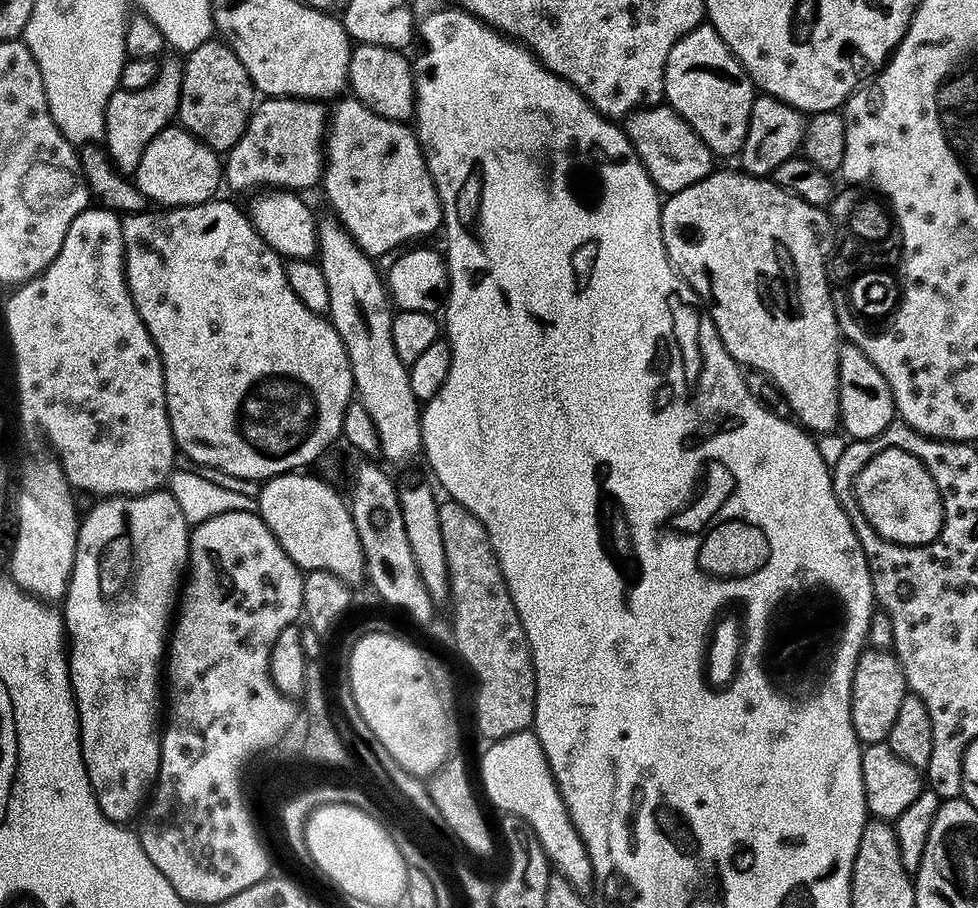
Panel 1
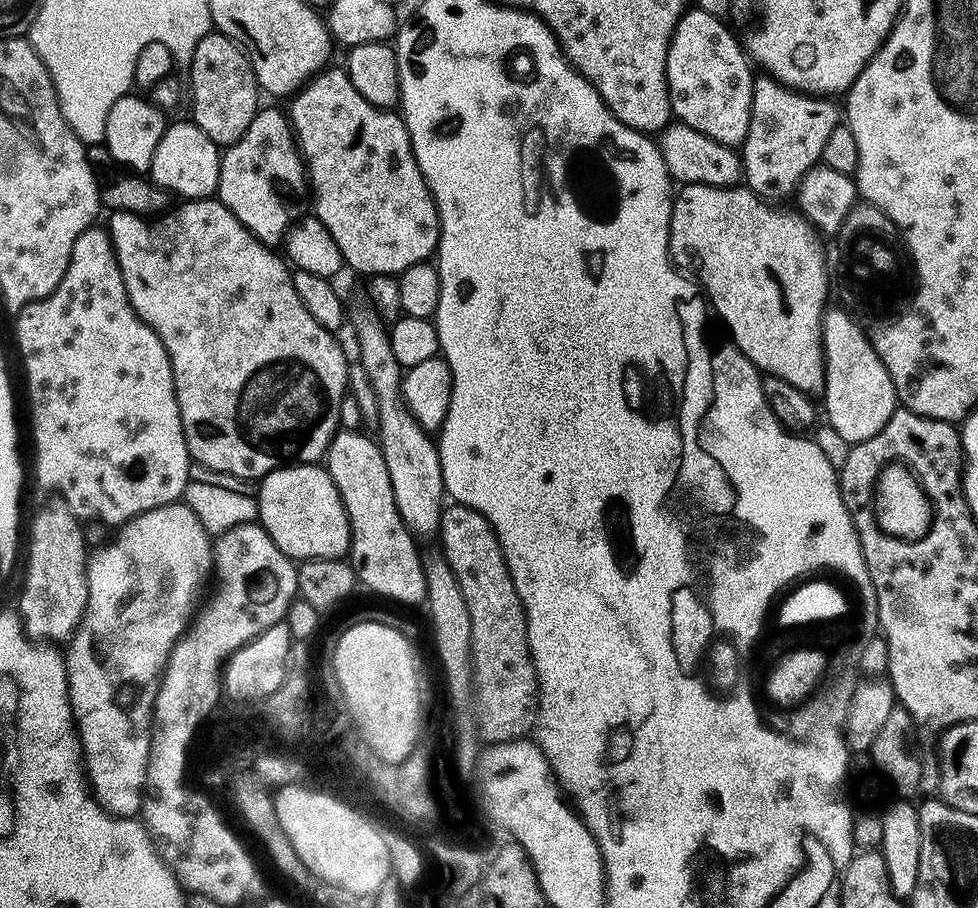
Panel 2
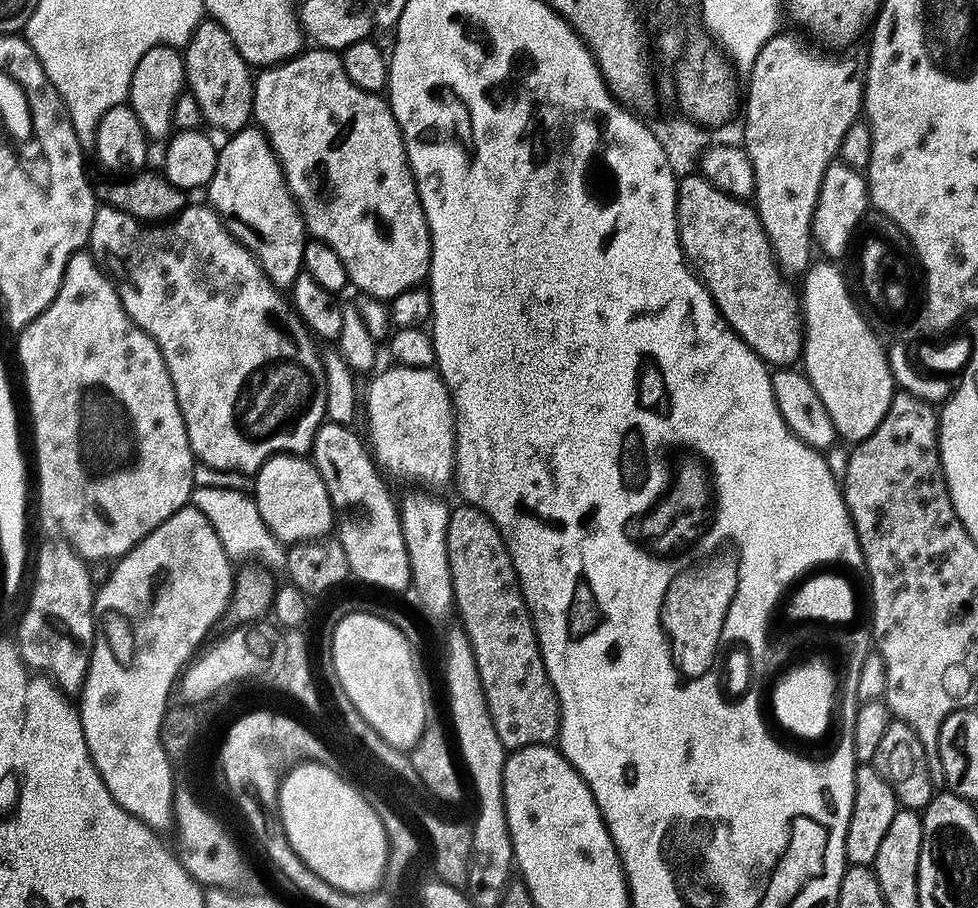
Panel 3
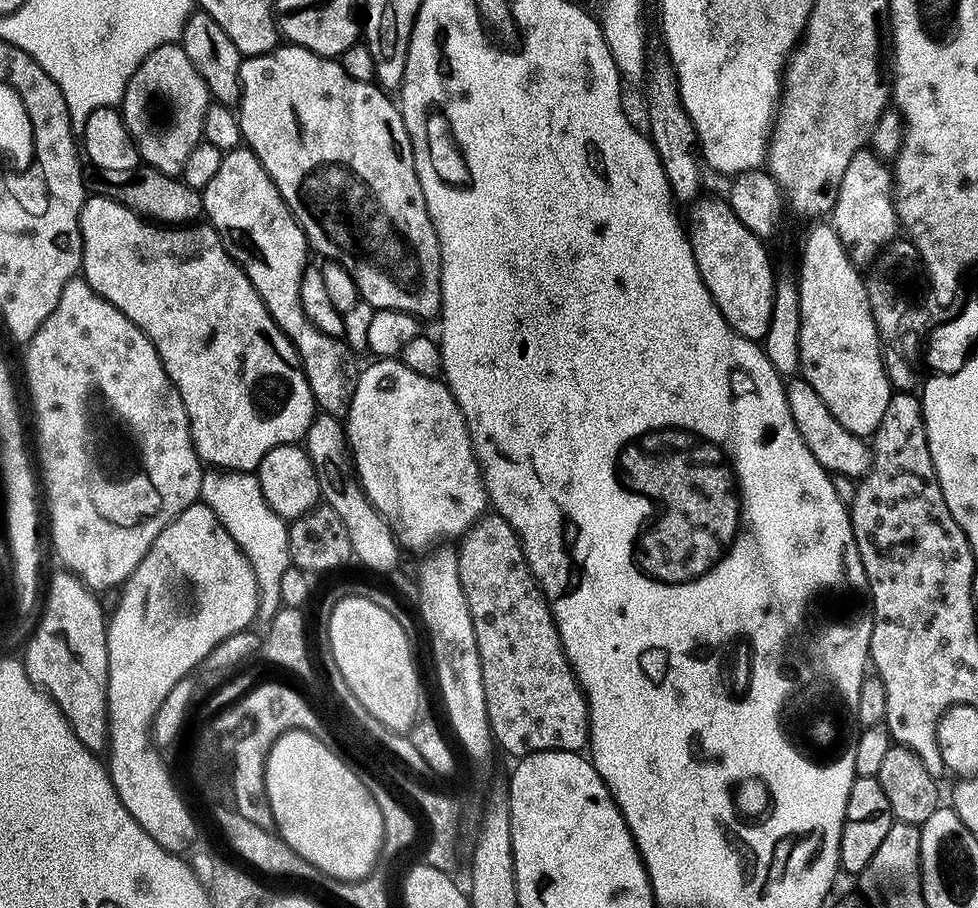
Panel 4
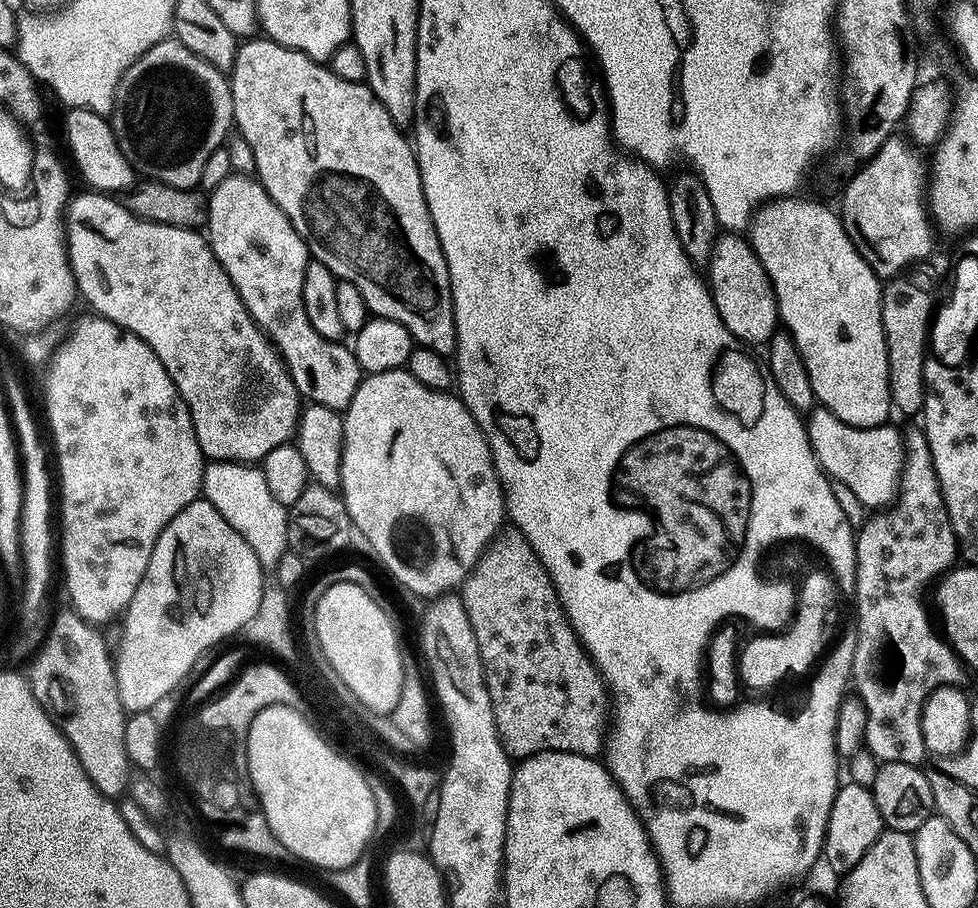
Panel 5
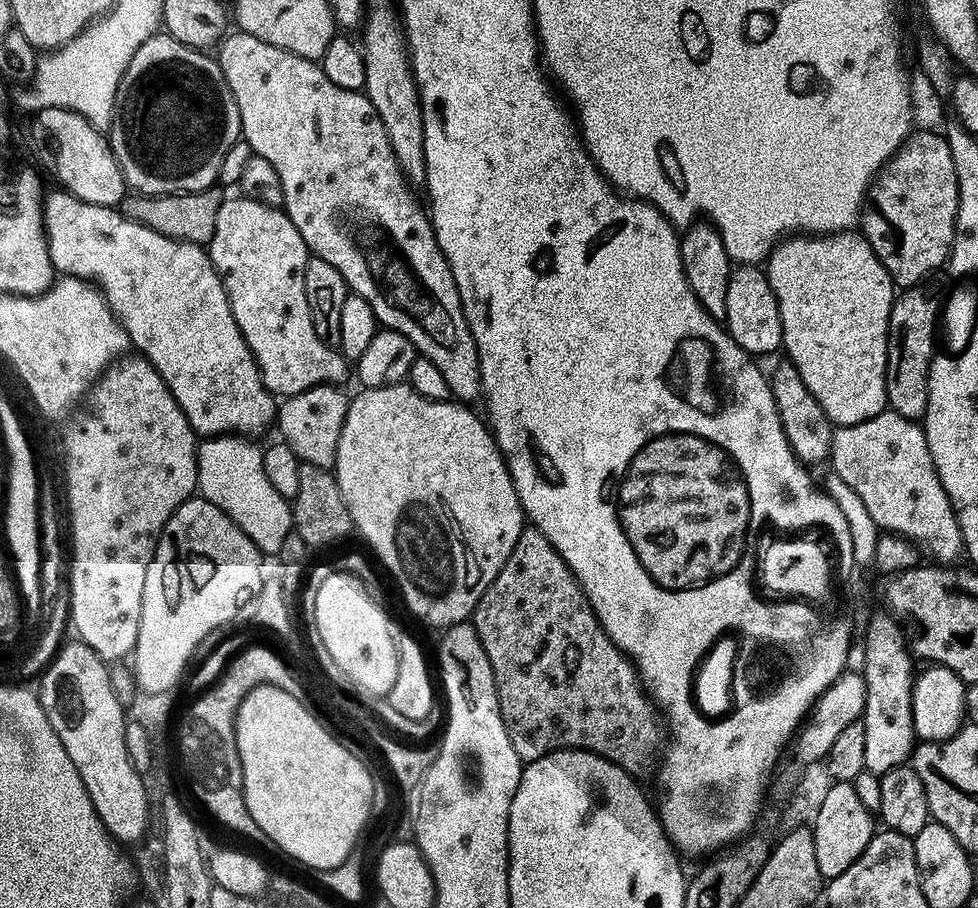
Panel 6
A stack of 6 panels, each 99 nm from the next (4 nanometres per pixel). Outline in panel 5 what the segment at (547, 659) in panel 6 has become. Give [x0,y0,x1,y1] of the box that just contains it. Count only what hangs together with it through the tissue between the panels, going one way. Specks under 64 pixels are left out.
[462,526,610,762]

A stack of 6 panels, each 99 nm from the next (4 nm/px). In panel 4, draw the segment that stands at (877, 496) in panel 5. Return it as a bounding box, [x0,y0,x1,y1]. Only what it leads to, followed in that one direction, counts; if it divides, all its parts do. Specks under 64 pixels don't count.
[784,378,872,478]

